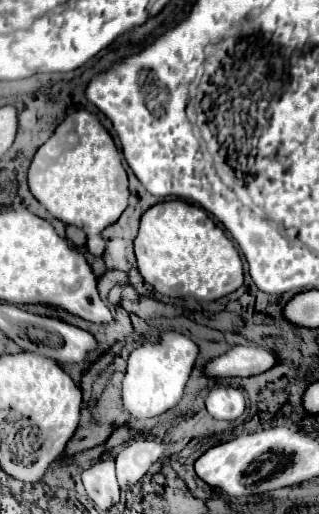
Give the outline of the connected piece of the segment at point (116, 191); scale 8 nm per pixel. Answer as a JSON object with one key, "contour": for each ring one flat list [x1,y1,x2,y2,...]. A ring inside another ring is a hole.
{"contour":[[87,109,67,115,55,133,39,147,29,167,29,189,59,221,83,229,87,247,97,255,103,255,105,249,101,233,125,211,129,199,127,171,123,169,119,149,97,115]]}

